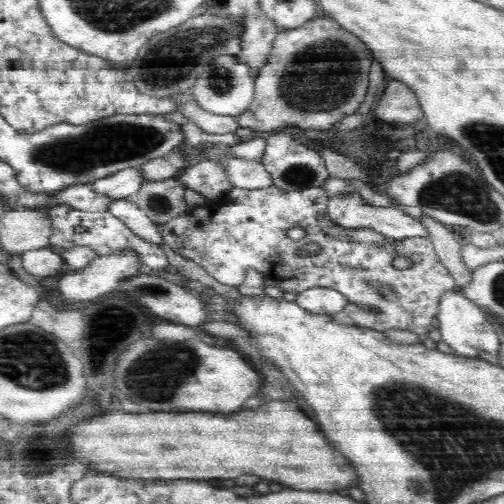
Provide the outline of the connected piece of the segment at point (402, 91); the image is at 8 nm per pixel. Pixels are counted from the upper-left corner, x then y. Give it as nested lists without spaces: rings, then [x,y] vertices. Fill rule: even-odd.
[[[396,79],[388,82],[374,113],[386,123],[418,124],[424,119],[422,107],[410,87]]]

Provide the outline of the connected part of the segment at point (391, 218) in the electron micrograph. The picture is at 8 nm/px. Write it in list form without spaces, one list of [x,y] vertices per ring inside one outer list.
[[[357,192],[330,197],[326,209],[328,210],[328,216],[334,222],[346,228],[368,228],[368,230],[374,230],[374,232],[388,236],[388,238],[408,238],[414,235],[420,235],[420,237],[429,239],[425,224],[420,222],[419,219],[406,215],[396,206],[377,207],[364,203],[362,195]]]

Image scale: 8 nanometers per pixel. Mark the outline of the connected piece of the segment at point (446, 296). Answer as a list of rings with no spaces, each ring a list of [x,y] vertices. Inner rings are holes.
[[[455,287],[441,294],[437,304],[436,323],[442,342],[452,347],[456,355],[480,359],[494,365],[499,364],[501,342],[498,334],[486,318],[486,311],[468,299],[462,289]]]

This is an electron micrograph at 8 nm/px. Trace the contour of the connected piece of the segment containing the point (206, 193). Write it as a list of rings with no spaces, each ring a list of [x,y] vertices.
[[[203,159],[198,164],[187,166],[184,174],[177,180],[186,187],[205,198],[206,202],[218,200],[232,190],[224,167],[216,161]]]

